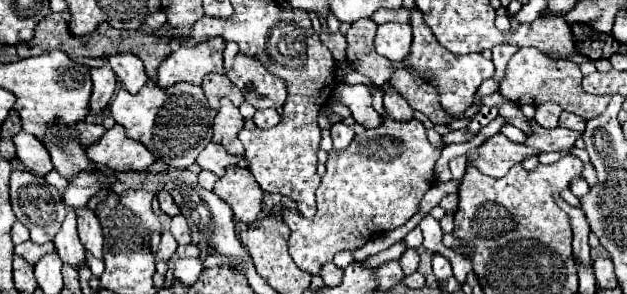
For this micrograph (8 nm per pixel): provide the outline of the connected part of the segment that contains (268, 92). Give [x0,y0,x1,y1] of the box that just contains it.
[227,54,287,108]

